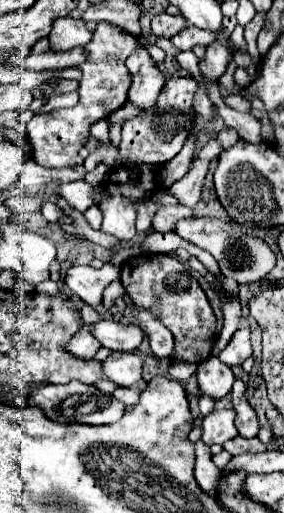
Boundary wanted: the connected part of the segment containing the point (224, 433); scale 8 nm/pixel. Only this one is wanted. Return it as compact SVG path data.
M223 409L223 411L213 411L203 419L203 437L201 441L205 445L219 443L223 445L225 441L237 437L237 427L235 427L235 411L233 409Z

